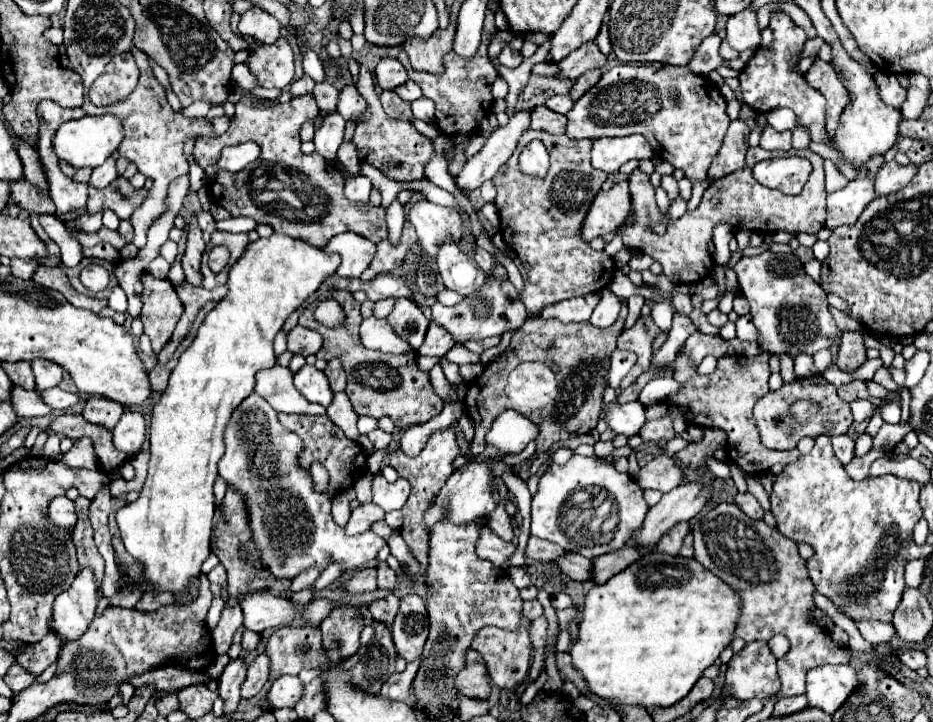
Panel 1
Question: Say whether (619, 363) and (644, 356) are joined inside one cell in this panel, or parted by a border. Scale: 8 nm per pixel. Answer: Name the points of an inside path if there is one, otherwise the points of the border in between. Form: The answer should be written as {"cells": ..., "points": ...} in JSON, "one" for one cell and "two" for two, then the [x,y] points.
{"cells":"two","points":[[618,350],[630,351],[636,354],[637,356],[636,365],[630,370],[630,372],[628,372],[628,375],[623,379],[621,387]]}

